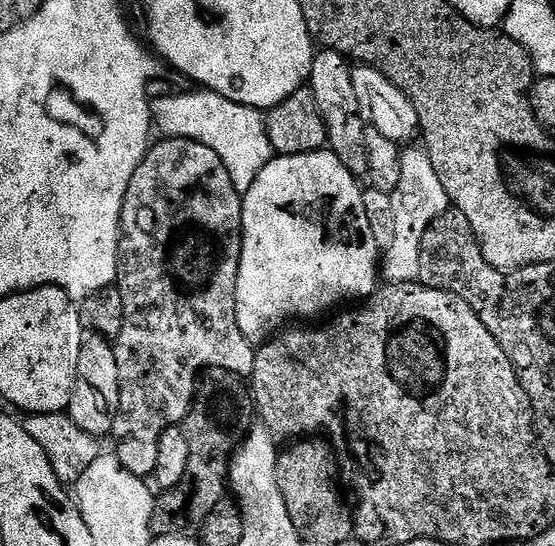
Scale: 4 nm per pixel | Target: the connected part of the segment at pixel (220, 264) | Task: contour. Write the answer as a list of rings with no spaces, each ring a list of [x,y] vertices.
[[[162,137],[161,142],[154,141],[146,152],[144,160],[133,177],[133,183],[123,204],[121,213],[121,253],[123,255],[123,273],[119,278],[119,287],[122,292],[123,308],[125,309],[125,327],[115,339],[115,360],[119,364],[119,380],[121,381],[121,396],[117,419],[114,422],[116,438],[120,441],[115,449],[115,455],[127,472],[137,478],[148,479],[157,471],[159,460],[159,444],[163,432],[173,426],[181,426],[189,417],[193,408],[195,395],[198,393],[197,373],[200,370],[209,372],[224,372],[232,374],[242,380],[248,379],[253,372],[257,350],[254,343],[243,336],[237,323],[237,273],[241,263],[241,203],[242,194],[237,191],[230,170],[223,164],[214,150],[207,148],[207,144],[199,144],[195,140],[186,138]]]

